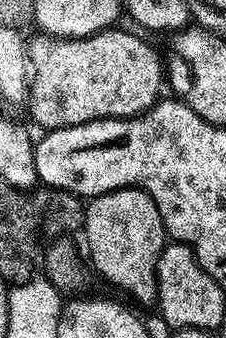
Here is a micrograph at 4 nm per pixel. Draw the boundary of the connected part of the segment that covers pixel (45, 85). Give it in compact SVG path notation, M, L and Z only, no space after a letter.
M106 30L97 32L93 36L84 36L78 40L62 40L59 36L46 36L37 34L34 40L30 39L27 44L27 52L31 57L31 83L27 88L27 97L29 96L29 112L33 115L35 123L41 127L41 130L52 130L54 128L70 128L76 124L86 124L92 120L124 120L127 116L140 116L148 108L152 108L158 100L162 99L161 83L165 80L165 72L161 69L161 56L145 40L140 40L136 36L138 33L117 32L118 30Z

